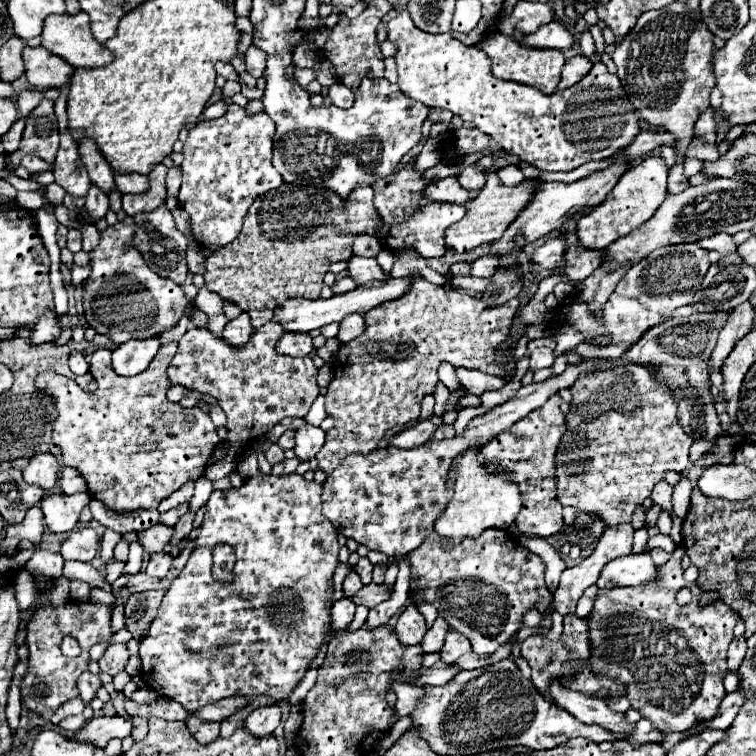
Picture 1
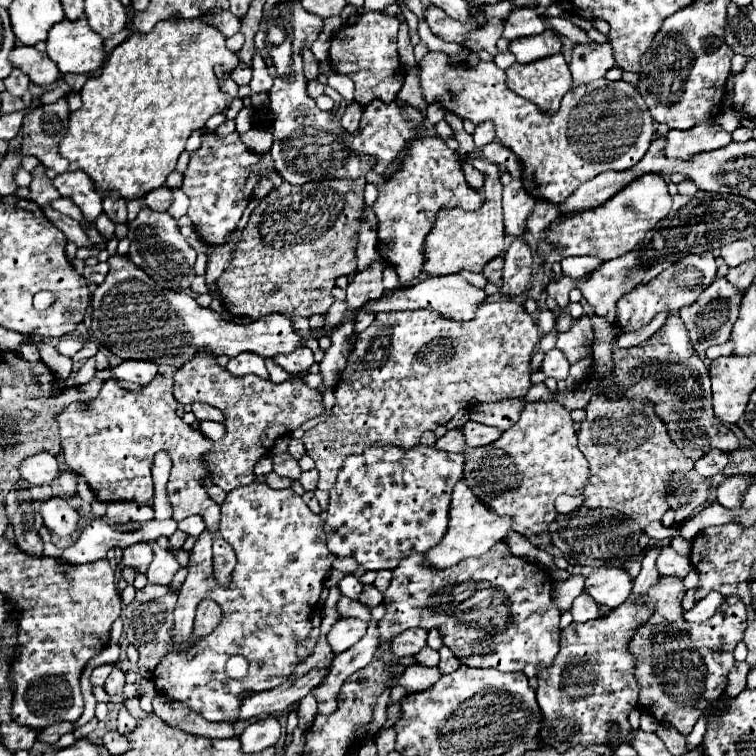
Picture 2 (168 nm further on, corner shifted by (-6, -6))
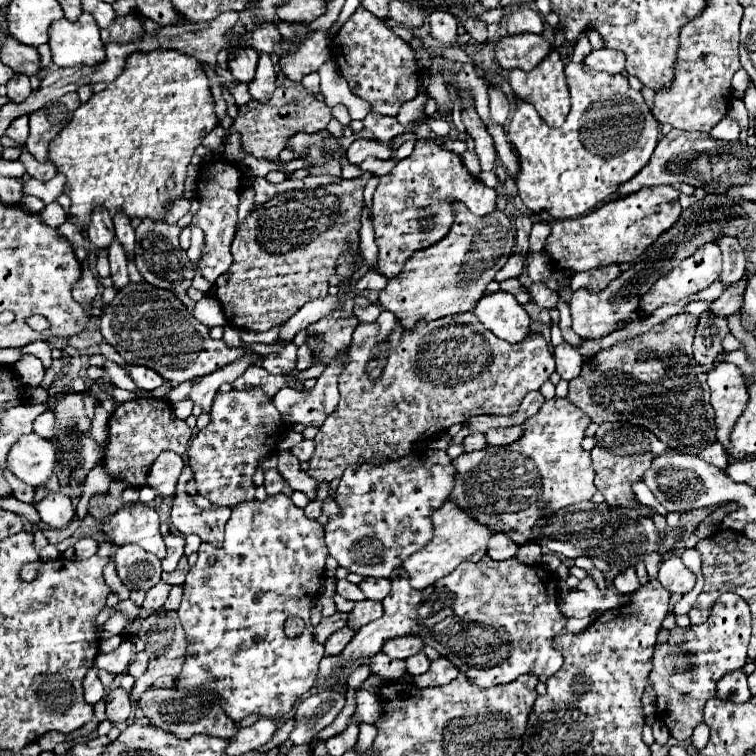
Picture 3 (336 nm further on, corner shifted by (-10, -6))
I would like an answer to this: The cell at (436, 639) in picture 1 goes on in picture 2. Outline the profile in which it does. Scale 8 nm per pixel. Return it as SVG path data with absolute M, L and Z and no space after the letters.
M424 647L420 653L416 653L416 661L424 667L436 667L438 661L440 661L440 653L436 649L430 649L430 647Z

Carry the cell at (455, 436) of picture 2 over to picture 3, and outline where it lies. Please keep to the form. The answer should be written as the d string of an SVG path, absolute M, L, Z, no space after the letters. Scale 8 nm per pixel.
M470 433L470 435L464 439L464 447L466 447L466 451L478 451L478 449L488 447L486 435L484 435L484 433Z

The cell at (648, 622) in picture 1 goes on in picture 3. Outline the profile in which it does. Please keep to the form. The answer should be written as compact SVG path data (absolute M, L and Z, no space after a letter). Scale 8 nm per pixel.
M724 593L716 601L706 623L658 633L650 681L656 691L658 719L662 719L674 739L690 739L694 727L702 723L704 703L716 695L716 683L726 673L744 667L750 625L752 621L746 601L734 593Z

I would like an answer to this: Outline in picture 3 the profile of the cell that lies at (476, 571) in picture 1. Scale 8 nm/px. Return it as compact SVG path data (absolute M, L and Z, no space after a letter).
M484 555L478 563L460 563L450 575L436 581L436 585L426 587L422 591L410 589L410 581L406 581L404 569L394 569L392 577L392 589L390 595L382 601L384 615L370 625L364 625L350 645L342 651L338 657L324 657L318 679L332 677L342 665L350 665L354 661L366 661L378 651L382 651L382 643L394 637L406 637L416 635L422 637L424 645L430 645L436 649L442 657L446 657L454 667L458 667L466 679L482 689L488 689L492 685L502 685L518 679L524 673L530 675L544 675L550 677L562 667L562 655L552 647L554 637L564 629L562 617L558 617L558 577L550 571L544 571L540 565L524 565L516 557L506 561L494 561L488 555Z

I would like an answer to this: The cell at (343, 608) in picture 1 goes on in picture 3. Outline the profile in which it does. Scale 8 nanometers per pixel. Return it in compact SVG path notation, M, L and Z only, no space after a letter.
M342 627L342 629L336 631L334 635L330 635L328 641L324 643L324 655L326 655L326 657L334 657L334 655L342 653L344 647L352 641L352 637L354 637L354 633L350 633L350 629Z

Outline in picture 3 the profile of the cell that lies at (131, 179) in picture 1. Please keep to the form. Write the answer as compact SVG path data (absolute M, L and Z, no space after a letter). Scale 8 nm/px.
M178 199L172 205L168 205L168 215L166 215L166 223L178 223L180 217L184 217L190 211L190 201L188 199Z

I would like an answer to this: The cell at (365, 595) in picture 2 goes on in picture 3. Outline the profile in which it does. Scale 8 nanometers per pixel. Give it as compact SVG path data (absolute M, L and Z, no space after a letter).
M360 601L354 605L354 609L348 613L348 627L352 631L358 631L362 625L382 617L382 603L378 601Z

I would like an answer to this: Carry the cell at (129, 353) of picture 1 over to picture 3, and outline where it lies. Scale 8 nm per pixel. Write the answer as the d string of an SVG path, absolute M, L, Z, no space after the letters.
M138 365L130 367L130 377L144 391L152 391L164 383L164 379L158 377L158 373L154 373L152 369L146 369L146 367L138 367Z

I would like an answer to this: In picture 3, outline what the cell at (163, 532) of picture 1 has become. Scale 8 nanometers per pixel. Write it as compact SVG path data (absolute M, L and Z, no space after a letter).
M122 545L114 555L116 573L130 591L152 589L162 575L160 559L146 553L140 545Z

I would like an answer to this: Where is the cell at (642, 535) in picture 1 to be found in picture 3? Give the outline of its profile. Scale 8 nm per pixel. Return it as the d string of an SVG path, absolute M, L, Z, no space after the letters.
M626 569L622 575L618 575L614 579L614 587L620 593L634 593L636 589L640 589L640 581L636 577L636 571L634 569Z

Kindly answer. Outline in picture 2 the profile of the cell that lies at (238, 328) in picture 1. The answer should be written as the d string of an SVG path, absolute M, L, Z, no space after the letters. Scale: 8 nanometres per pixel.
M240 353L240 355L232 357L230 363L226 365L226 369L230 373L234 373L236 377L242 377L242 375L248 375L248 373L254 373L258 377L268 377L264 359L258 357L256 353Z

